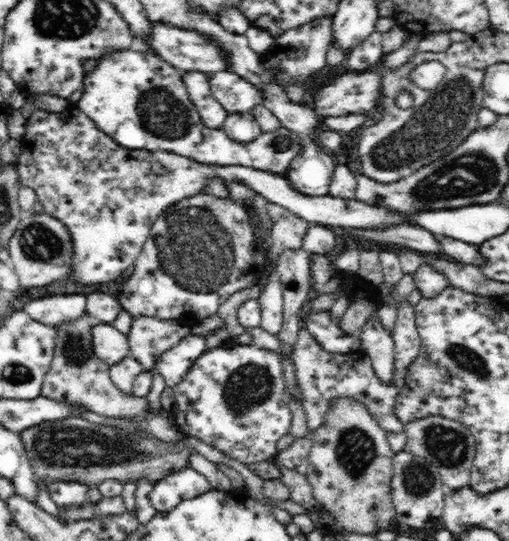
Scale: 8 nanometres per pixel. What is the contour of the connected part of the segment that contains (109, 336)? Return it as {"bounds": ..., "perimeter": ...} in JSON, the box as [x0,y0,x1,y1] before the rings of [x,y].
{"bounds":[92,323,130,367],"perimeter":[[[96,323],[92,335],[94,353],[110,367],[130,356],[128,337],[112,324]]]}

